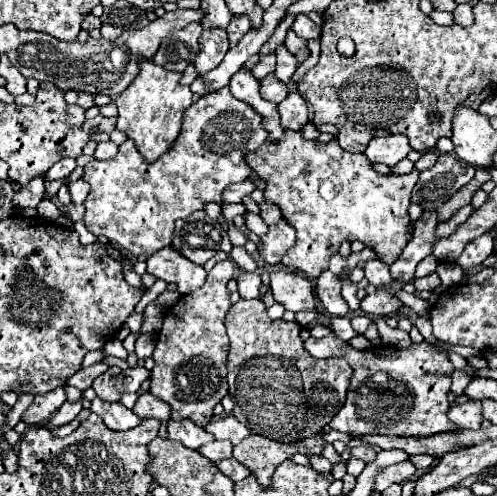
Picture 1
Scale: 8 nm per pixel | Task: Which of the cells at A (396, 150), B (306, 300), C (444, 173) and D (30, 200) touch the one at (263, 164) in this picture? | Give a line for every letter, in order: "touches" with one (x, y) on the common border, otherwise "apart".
A: touches (368, 158)
B: touches (298, 272)
C: touches (414, 186)
D: apart

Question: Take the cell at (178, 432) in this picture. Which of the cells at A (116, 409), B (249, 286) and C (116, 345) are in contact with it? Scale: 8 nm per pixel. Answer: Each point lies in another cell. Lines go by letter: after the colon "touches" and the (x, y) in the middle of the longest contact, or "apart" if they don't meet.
A: apart
B: apart
C: apart

